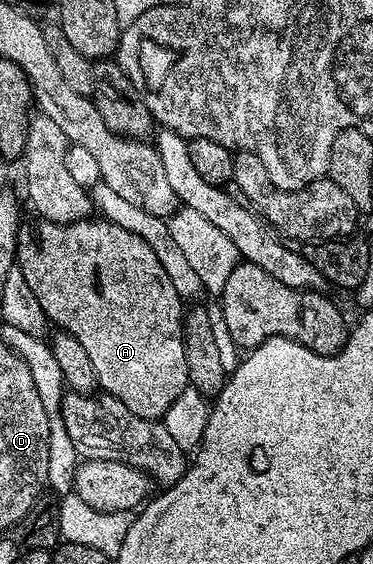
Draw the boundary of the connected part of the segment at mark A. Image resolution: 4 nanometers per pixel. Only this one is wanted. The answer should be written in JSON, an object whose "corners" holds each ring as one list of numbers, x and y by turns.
{"corners":[[89,217,79,219,73,223,50,223,47,221,35,221,29,225,21,226,18,237,16,238,16,262,18,275,24,278,24,287,34,297,38,297,38,305,42,305,45,320,56,322,55,326,61,331,69,331,74,337,78,337,82,349,86,349,86,354,90,357,94,365,94,373,99,390,105,395,113,395,130,413,134,413,143,419,163,420,166,409,178,401,181,393,188,388,188,370,186,369,186,349,184,348,184,312,186,310,185,300,181,299,178,289,174,289,174,284,170,281,166,269,162,269,162,264,158,262,158,257,154,257,154,249,142,241,130,229,122,225,114,225,103,217]]}

